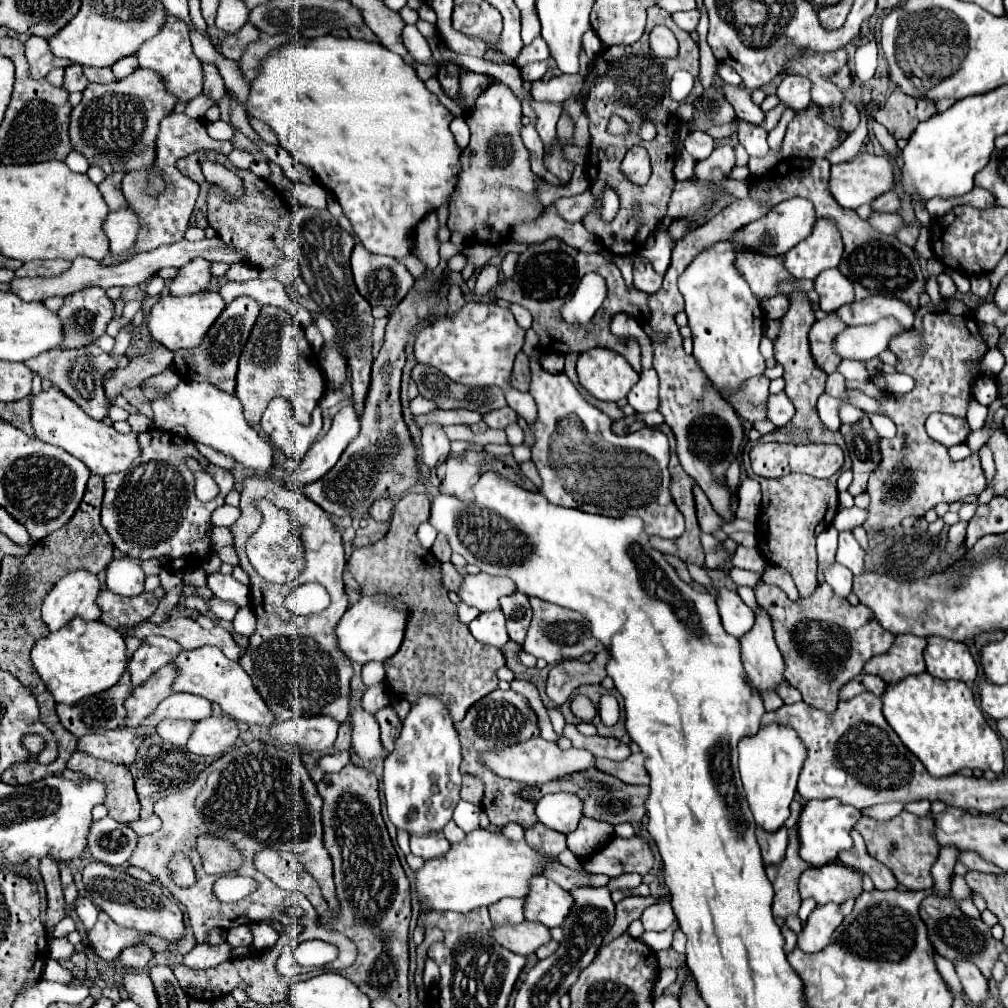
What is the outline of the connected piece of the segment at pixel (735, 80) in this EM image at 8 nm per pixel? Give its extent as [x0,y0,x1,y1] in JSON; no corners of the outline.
[718,64,742,86]

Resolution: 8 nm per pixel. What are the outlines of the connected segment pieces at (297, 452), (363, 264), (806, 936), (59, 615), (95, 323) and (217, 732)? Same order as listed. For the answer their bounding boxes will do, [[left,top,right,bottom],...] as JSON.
[[260,396,322,462],[352,242,414,306],[798,902,844,952],[42,570,100,632],[58,288,114,348],[186,716,238,756]]

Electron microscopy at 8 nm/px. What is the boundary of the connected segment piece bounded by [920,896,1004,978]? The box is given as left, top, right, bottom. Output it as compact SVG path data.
M936 896L924 898L924 902L920 904L920 918L924 920L928 928L928 938L940 956L948 960L958 960L958 958L972 960L980 968L980 972L986 978L990 978L990 968L998 960L998 954L1004 952L1004 948L998 940L994 940L990 928L982 920L970 920L968 916L962 914L962 910L954 904L954 900L950 898L940 900Z

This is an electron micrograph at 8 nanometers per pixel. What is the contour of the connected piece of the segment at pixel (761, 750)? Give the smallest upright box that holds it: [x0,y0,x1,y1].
[738,724,804,832]

